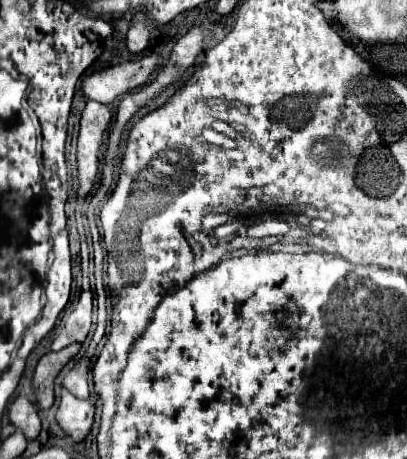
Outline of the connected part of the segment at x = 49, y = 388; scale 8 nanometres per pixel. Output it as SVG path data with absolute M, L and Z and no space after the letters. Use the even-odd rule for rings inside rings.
M71 344L59 352L49 352L45 354L37 368L35 368L35 378L33 378L33 390L35 398L39 402L39 408L51 408L55 402L55 378L63 370L63 366L79 352L81 344Z

